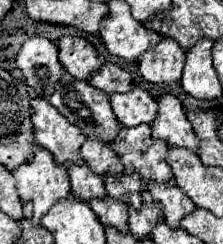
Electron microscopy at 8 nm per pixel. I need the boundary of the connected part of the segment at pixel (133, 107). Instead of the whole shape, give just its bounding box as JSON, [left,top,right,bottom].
[110,85,158,127]

